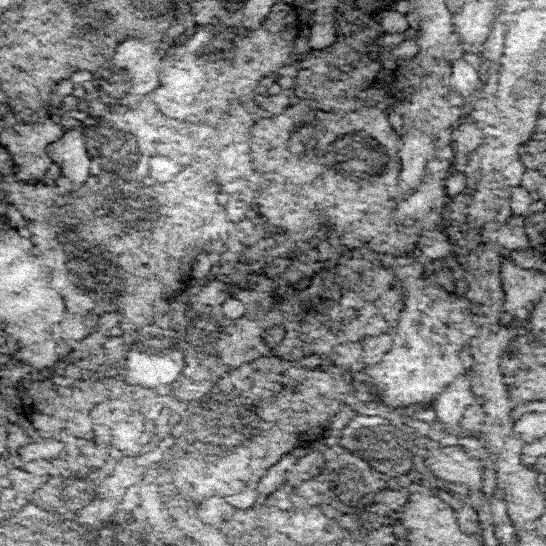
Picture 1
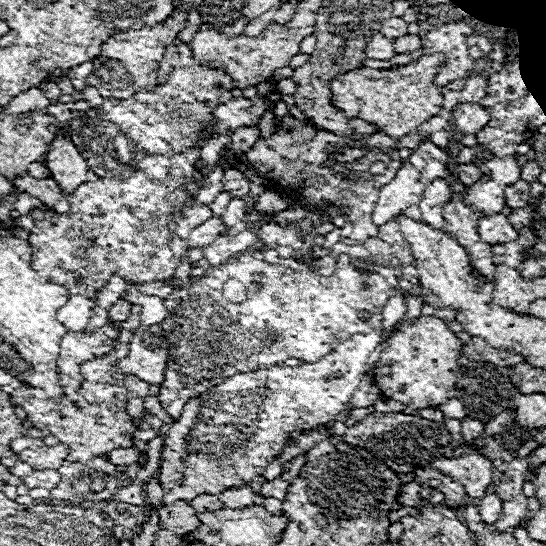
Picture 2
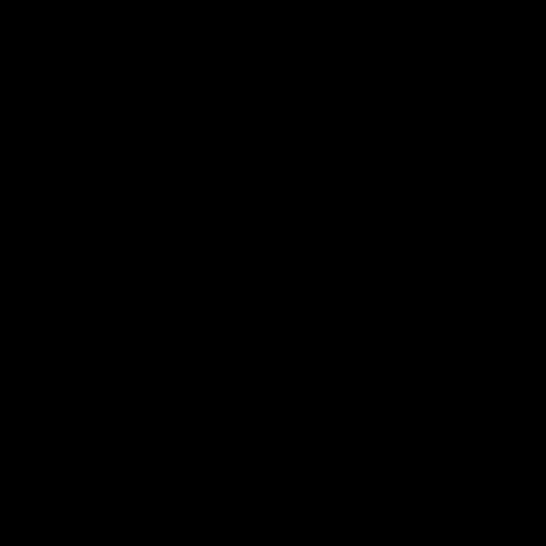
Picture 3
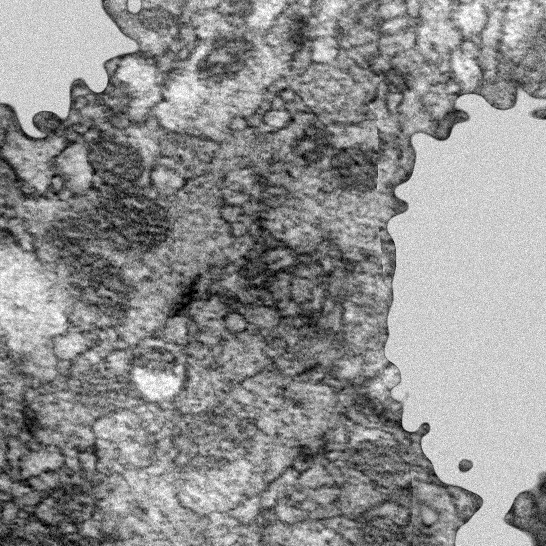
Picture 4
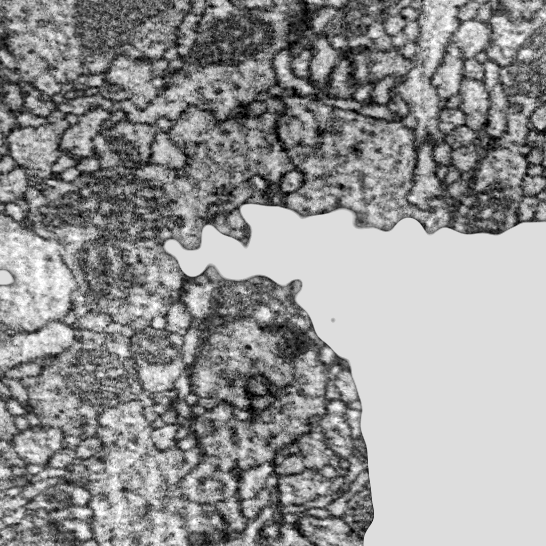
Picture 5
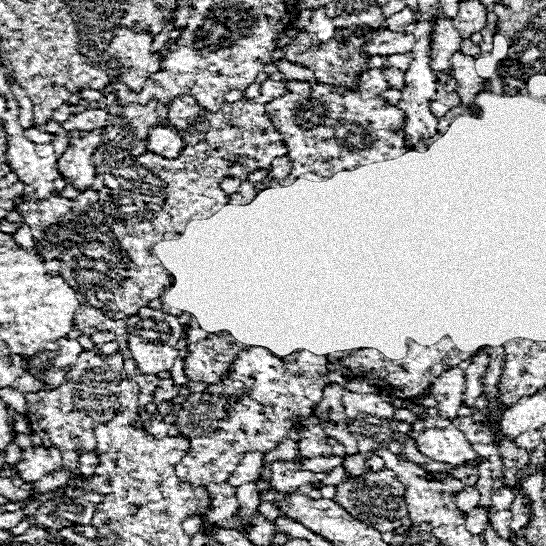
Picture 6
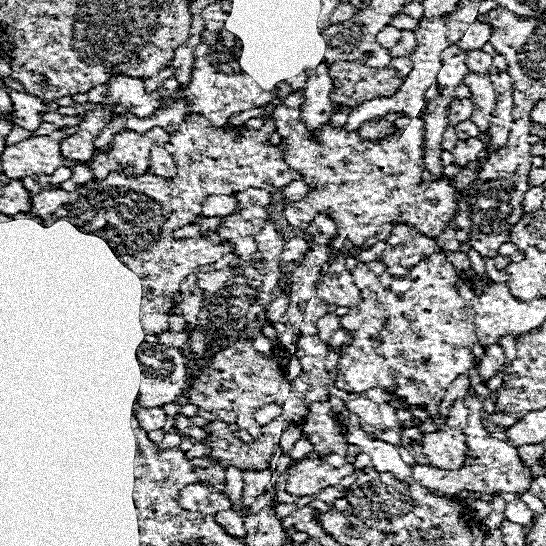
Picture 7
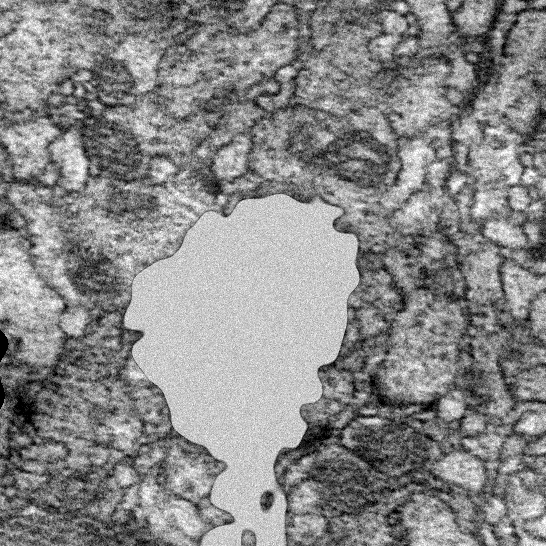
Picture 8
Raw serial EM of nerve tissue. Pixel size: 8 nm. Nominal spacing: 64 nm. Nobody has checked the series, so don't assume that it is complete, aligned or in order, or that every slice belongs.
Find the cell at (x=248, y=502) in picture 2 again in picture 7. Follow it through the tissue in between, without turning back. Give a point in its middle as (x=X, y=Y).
(x=255, y=482)

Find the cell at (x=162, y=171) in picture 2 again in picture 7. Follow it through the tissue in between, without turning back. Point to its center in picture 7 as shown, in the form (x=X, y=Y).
(x=161, y=164)

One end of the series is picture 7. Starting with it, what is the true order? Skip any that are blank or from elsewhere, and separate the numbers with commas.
7, 5, 6, 4, 1, 8, 2

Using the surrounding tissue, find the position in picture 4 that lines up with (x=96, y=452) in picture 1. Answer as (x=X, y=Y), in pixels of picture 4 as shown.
(x=98, y=466)

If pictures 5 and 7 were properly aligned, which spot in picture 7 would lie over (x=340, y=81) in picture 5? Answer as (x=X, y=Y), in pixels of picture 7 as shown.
(x=335, y=93)

